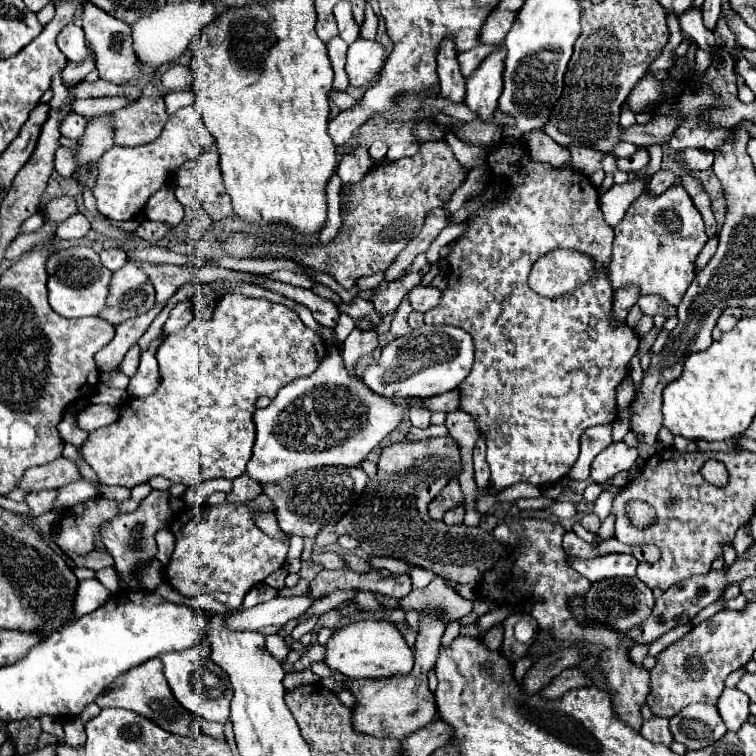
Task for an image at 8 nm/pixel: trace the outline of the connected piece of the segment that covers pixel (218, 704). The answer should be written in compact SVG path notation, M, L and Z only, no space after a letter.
M199 642L199 646L171 652L171 654L161 654L163 660L163 674L171 686L173 696L181 706L191 710L193 714L213 720L213 722L229 722L229 702L231 702L231 682L227 682L227 674L211 662L209 658L209 646L207 642Z

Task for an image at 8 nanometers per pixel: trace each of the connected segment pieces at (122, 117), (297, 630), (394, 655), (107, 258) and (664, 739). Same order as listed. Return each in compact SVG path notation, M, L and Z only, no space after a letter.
M141 96L131 106L113 112L115 144L139 146L155 140L169 118L165 110L163 96Z
M312 616L308 620L300 622L293 630L291 637L295 641L300 641L301 637L305 635L310 630L314 629L319 616Z
M357 620L331 634L325 644L325 660L331 670L349 678L387 678L395 674L409 674L413 668L413 652L403 636L389 620Z
M121 248L103 250L103 252L101 252L101 264L103 264L105 268L109 268L111 272L115 272L115 270L119 270L119 268L123 268L123 266L127 264L127 254L125 254L125 250L121 250Z
M653 716L653 718L645 720L643 726L641 726L641 734L645 738L649 738L651 742L659 742L659 744L665 744L665 746L669 746L673 742L673 736L669 732L669 720L667 718Z

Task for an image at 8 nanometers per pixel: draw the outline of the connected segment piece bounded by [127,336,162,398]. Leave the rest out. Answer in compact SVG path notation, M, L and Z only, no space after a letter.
M158 336L151 342L147 352L140 356L138 371L135 378L130 378L129 388L127 388L127 394L131 398L147 398L151 394L155 394L159 380L161 380L155 354L161 342L162 337Z

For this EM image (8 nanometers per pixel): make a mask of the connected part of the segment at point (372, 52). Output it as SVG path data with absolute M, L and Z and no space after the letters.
M355 40L347 50L345 64L345 72L349 76L351 86L355 88L369 86L377 72L383 68L383 62L385 62L383 46L369 40Z

